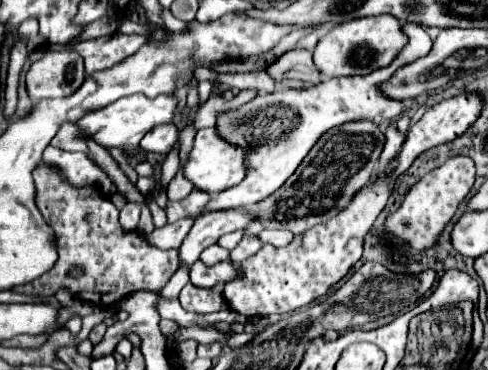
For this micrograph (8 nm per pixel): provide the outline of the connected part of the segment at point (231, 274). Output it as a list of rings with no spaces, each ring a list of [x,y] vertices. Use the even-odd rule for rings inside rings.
[[[197,260],[191,266],[191,284],[199,286],[199,288],[215,288],[215,286],[223,286],[227,280],[235,278],[237,268],[231,262],[221,262],[219,266],[207,268],[203,266],[201,260]]]

